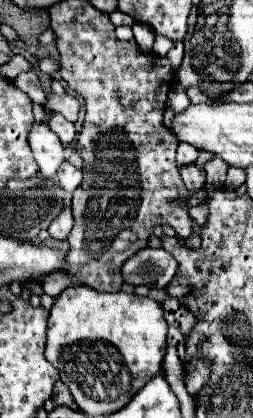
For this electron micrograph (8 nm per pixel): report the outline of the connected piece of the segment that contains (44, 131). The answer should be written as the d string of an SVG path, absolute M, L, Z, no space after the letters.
M43 122L43 124L33 124L31 134L29 134L29 144L33 150L33 156L39 164L41 176L47 180L53 180L59 172L59 166L65 162L63 154L63 144L55 132Z

